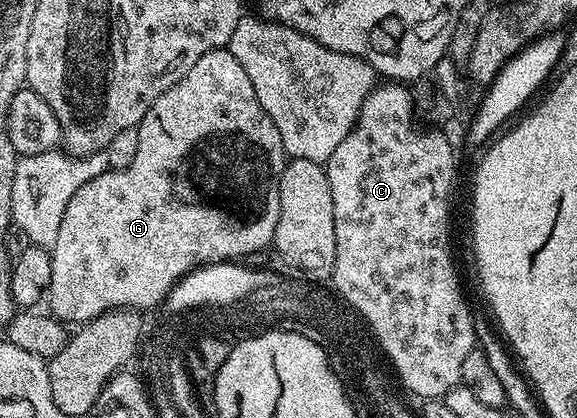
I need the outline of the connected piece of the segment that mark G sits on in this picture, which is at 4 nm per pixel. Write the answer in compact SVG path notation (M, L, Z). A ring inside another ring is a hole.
M224 47L222 49L214 49L205 55L201 55L201 59L197 59L197 63L193 63L193 67L189 67L189 71L177 83L173 83L173 87L169 87L169 91L162 93L153 103L153 107L149 107L149 111L145 111L145 119L141 119L141 123L137 127L139 131L137 155L133 159L133 163L129 163L129 167L124 169L108 168L107 172L97 175L97 179L89 179L78 189L73 195L73 199L69 201L69 207L65 207L65 215L61 219L61 231L57 231L57 239L54 245L50 246L51 262L53 263L53 275L51 276L51 288L49 290L49 302L51 301L50 312L54 314L59 321L70 323L69 321L79 321L75 323L86 323L95 317L100 317L102 313L107 313L110 309L133 309L136 311L144 311L143 309L151 309L162 306L167 298L168 293L187 273L193 272L204 265L215 265L223 262L238 262L240 259L247 259L250 253L259 253L263 248L270 246L275 239L275 228L277 227L277 215L279 214L279 184L281 183L281 175L285 164L285 154L283 152L283 144L281 143L281 131L277 131L277 127L273 127L273 119L269 119L269 115L265 115L265 107L261 107L261 103L257 103L257 91L253 91L253 83L249 83L249 75L245 75L245 67L241 67L241 63L237 63L237 59L233 59L230 49Z

